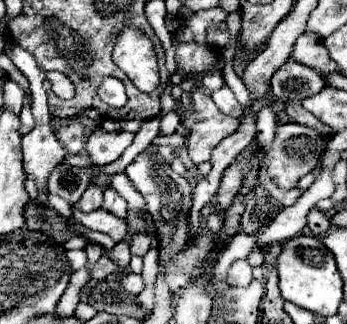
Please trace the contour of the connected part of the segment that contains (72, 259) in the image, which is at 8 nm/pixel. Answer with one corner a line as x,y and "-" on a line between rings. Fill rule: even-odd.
67,251
67,259
69,259
69,265
71,265
71,271
79,271
87,263
85,251

